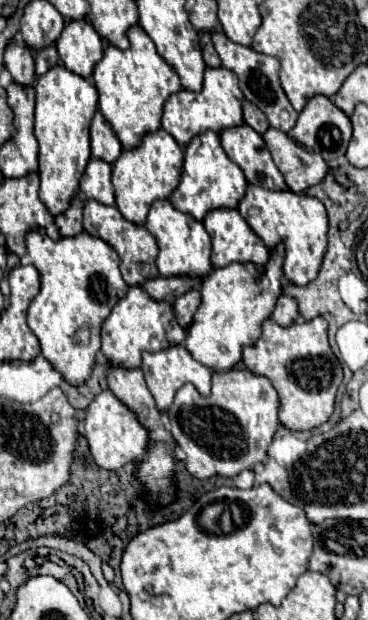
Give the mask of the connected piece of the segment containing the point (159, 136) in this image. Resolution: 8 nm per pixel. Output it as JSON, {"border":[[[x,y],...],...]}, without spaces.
{"border":[[[161,128],[157,132],[149,132],[141,138],[139,146],[131,150],[123,150],[121,156],[113,162],[113,188],[115,188],[115,206],[119,212],[135,222],[143,224],[147,218],[147,212],[151,208],[151,202],[169,198],[175,190],[175,184],[179,184],[179,172],[183,166],[183,150],[175,142],[175,138],[169,132],[163,132]]]}

